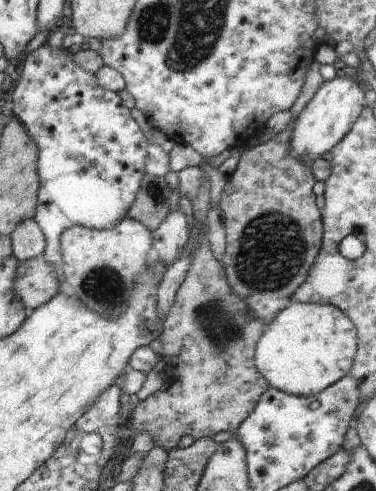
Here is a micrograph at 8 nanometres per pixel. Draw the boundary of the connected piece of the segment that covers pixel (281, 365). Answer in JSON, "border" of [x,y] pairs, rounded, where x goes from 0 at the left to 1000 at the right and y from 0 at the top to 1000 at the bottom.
{"border":[[[779,613],[710,662],[678,713],[678,747],[713,776],[713,788],[785,807],[832,807],[928,764],[949,713],[947,672],[912,633],[870,617]]]}

